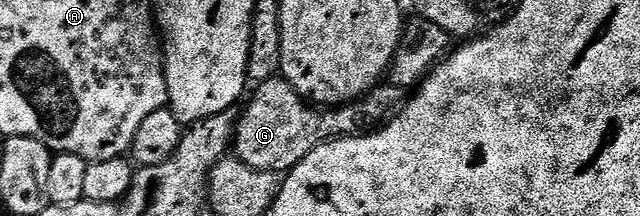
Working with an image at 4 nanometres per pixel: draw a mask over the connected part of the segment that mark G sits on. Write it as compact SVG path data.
M277 76L259 83L256 90L247 99L248 107L239 111L236 128L234 131L234 154L240 161L250 168L270 172L277 176L283 175L289 170L299 167L300 161L314 148L318 148L324 142L330 142L334 138L359 138L362 134L370 134L373 130L380 129L399 111L405 101L403 94L396 86L381 84L372 87L367 94L355 98L353 102L346 102L342 106L331 108L317 108L313 103L303 98L283 76Z

